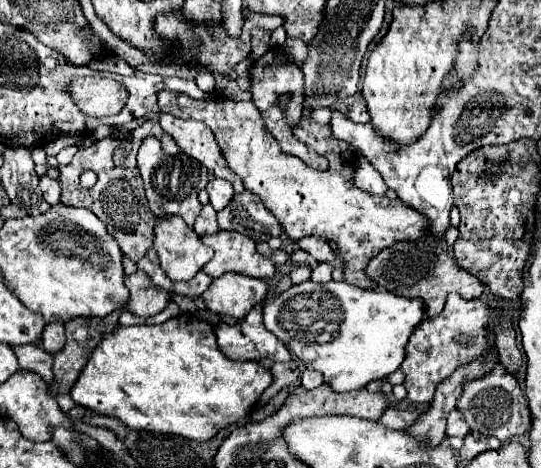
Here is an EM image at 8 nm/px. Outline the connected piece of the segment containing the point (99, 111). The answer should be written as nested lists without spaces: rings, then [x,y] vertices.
[[[84,77],[71,83],[71,97],[85,115],[117,115],[125,105],[128,92],[117,81],[106,77]]]

